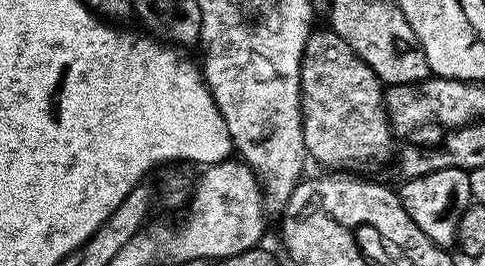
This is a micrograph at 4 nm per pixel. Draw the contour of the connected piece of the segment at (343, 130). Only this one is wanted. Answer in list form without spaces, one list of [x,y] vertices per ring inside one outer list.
[[[331,28],[315,29],[308,35],[306,48],[303,50],[302,72],[300,73],[300,110],[303,112],[303,142],[306,144],[308,155],[312,160],[326,166],[350,166],[352,164],[366,164],[372,160],[386,162],[396,152],[396,138],[389,124],[388,113],[384,104],[384,86],[377,74],[367,65],[352,48]]]

